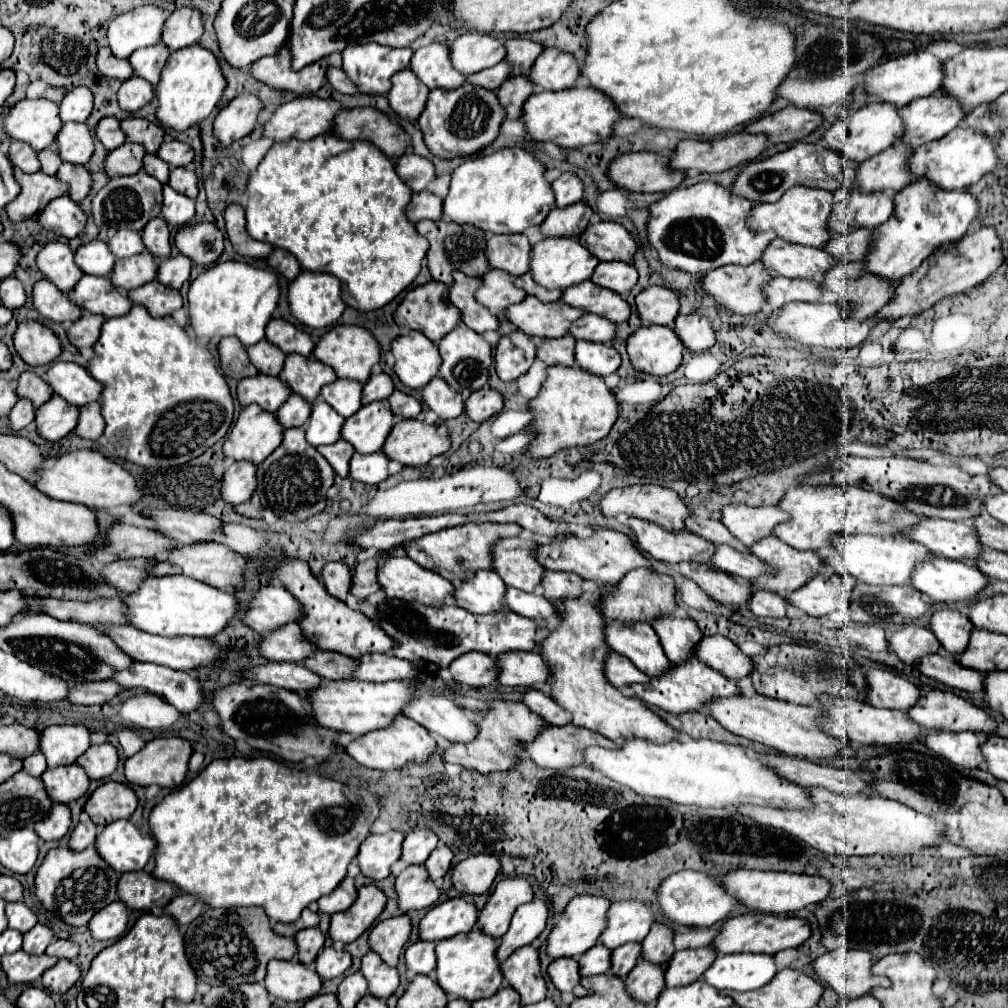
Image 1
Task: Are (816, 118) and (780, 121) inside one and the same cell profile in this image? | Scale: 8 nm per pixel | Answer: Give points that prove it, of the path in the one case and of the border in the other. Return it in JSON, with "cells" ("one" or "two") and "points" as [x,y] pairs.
{"cells":"one","points":[[782,119]]}

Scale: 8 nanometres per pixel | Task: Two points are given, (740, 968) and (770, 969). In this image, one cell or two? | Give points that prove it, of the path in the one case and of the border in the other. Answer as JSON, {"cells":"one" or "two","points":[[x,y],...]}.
{"cells":"one","points":[[755,966]]}

